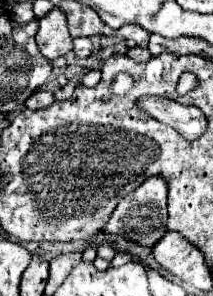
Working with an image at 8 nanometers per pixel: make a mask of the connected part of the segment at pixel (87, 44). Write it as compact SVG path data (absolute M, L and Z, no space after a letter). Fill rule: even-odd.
M79 37L79 39L73 39L73 45L75 45L73 53L75 53L77 57L89 57L89 55L91 55L91 51L93 51L93 45L91 45L91 39L85 39L85 37Z

